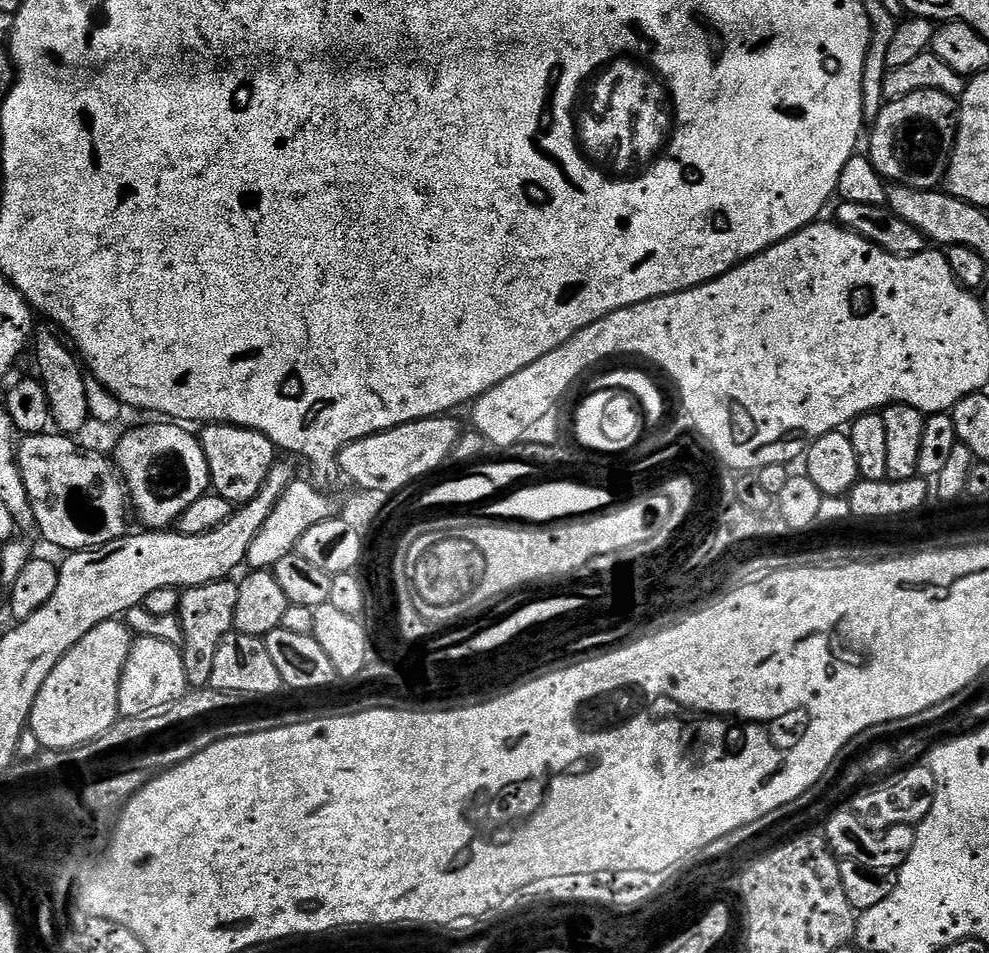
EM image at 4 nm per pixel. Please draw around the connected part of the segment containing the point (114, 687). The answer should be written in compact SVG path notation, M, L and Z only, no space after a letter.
M123 619L107 620L94 626L50 670L50 678L42 682L28 719L28 727L38 738L41 749L60 751L90 743L106 734L121 718L118 686L126 658L130 658L133 639L134 633Z

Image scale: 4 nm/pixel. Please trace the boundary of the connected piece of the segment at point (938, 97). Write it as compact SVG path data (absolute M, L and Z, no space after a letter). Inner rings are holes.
M918 90L897 100L889 100L878 118L871 125L872 152L870 159L885 181L904 184L908 188L936 190L945 183L948 162L952 158L952 147L956 145L958 127L958 104L955 99L938 90Z

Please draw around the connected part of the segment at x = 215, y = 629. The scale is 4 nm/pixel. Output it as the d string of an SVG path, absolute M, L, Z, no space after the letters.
M229 578L219 581L219 588L220 604L216 604L215 598L208 593L211 591L207 587L190 588L181 591L180 594L178 617L184 635L181 652L183 664L187 668L188 685L191 689L201 689L211 683L214 657L218 654L218 646L222 642L222 638L234 628L234 610L238 610L239 583L235 579Z

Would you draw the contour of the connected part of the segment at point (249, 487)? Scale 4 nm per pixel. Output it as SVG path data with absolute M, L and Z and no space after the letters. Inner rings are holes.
M204 424L198 432L206 461L209 462L211 491L233 506L250 502L262 490L270 470L278 463L278 449L266 434L237 424Z

